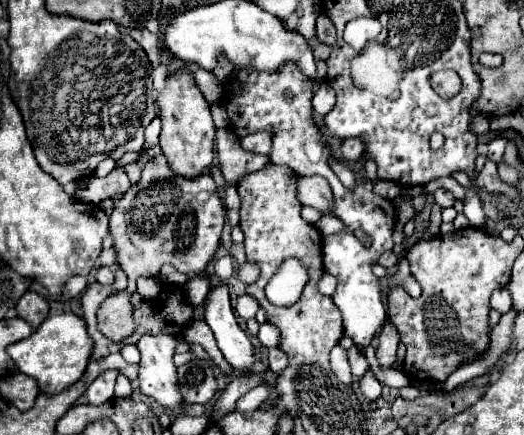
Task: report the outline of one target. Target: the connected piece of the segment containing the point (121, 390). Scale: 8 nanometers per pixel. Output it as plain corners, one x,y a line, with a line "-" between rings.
119,375
119,377
117,377
117,383
115,383
115,397
119,397
119,399
129,399
131,393
133,393
133,383
131,383
127,377

